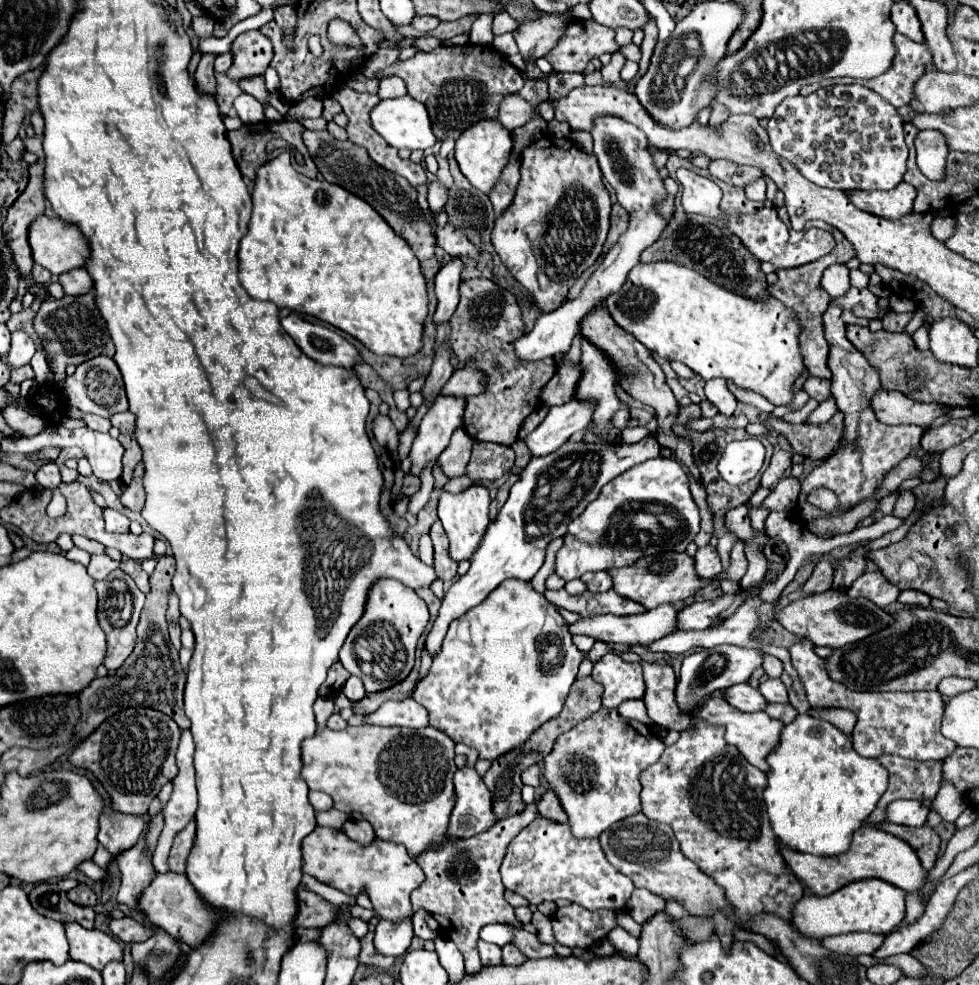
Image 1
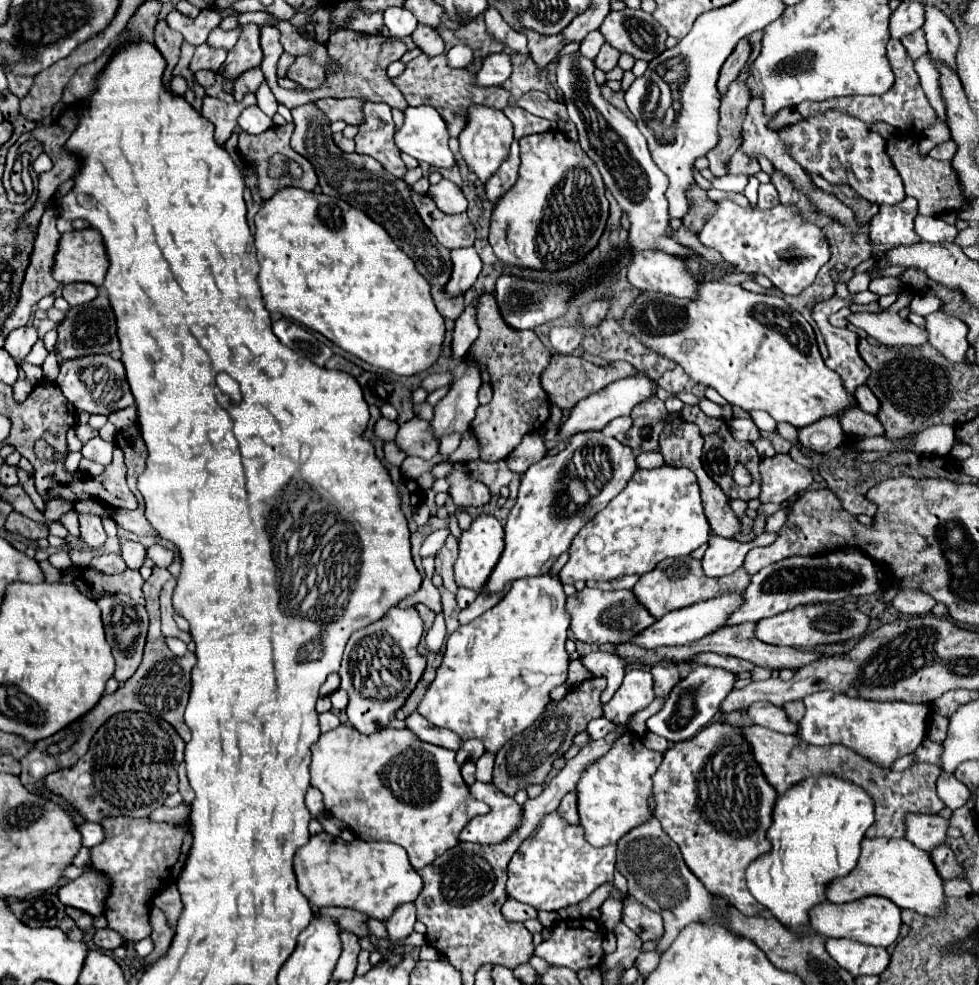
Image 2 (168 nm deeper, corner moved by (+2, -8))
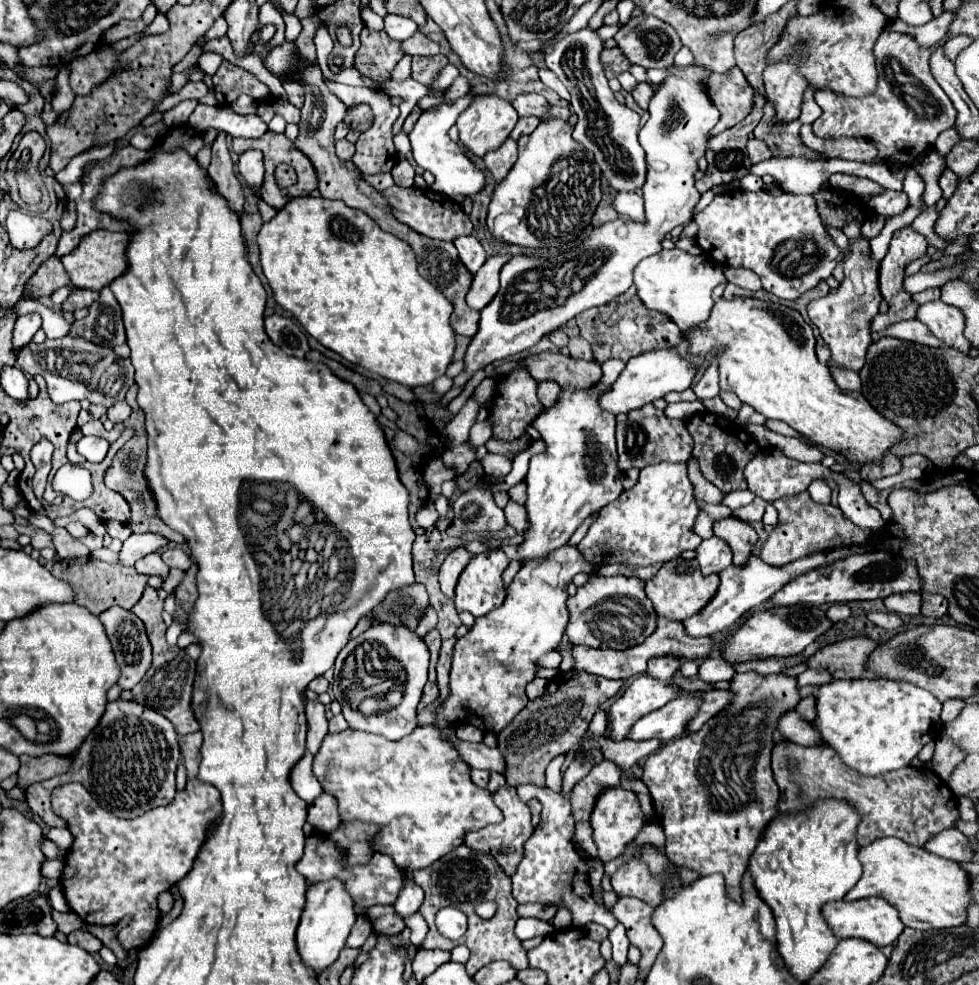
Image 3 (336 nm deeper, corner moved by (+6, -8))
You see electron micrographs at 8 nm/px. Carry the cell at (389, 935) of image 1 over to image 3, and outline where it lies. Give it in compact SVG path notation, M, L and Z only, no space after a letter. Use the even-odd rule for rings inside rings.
M407 878L405 888L401 890L401 894L397 896L397 900L393 904L397 916L401 916L403 920L409 918L409 916L413 916L419 910L421 904L423 904L423 890L421 890L421 886L417 886L411 878Z

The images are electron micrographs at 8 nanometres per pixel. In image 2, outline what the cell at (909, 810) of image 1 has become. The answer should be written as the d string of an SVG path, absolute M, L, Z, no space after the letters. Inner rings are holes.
M907 816L907 840L913 842L917 848L931 852L937 846L945 844L949 820L941 816Z

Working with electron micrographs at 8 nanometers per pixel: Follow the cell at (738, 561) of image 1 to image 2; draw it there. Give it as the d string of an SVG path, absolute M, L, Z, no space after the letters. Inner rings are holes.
M679 556L679 558L667 558L655 570L643 574L639 578L639 582L635 584L633 592L635 592L637 600L659 620L667 612L687 608L687 606L691 606L695 602L701 602L701 600L709 600L709 598L713 598L717 594L729 592L731 588L743 590L743 588L747 588L747 584L749 584L749 574L745 572L743 566L737 572L729 574L729 576L707 578L699 560L695 560L691 556Z

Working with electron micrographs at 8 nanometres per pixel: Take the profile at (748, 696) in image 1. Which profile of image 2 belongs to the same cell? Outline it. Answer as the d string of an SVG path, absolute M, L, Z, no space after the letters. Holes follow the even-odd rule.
M755 702L749 706L747 714L759 726L771 728L781 734L797 734L797 722L791 722L781 706L773 706L769 702Z

